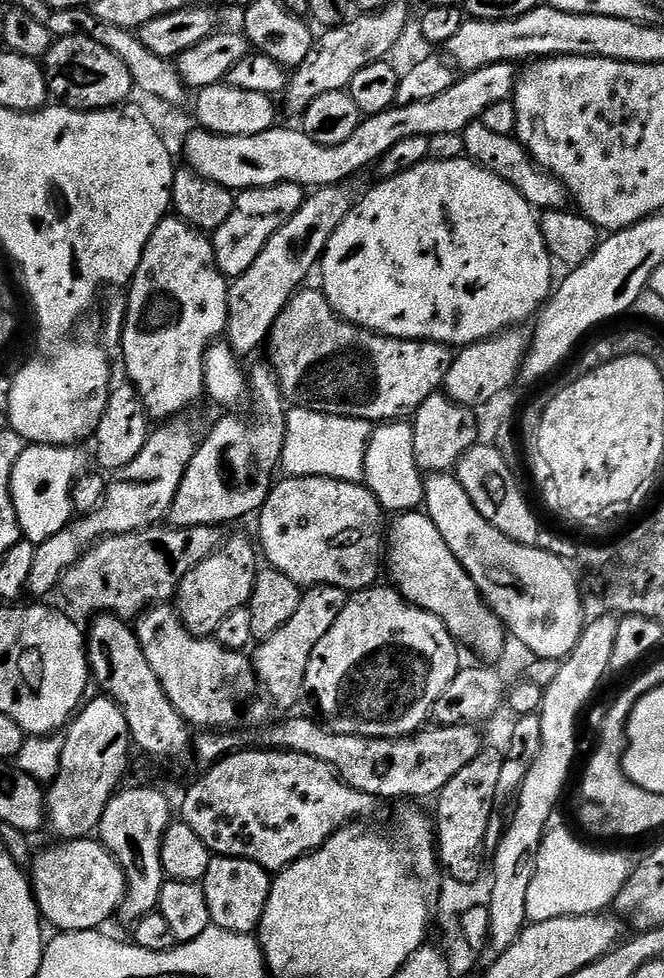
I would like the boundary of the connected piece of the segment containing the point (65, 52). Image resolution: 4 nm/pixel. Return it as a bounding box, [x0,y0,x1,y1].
[42,36,134,108]

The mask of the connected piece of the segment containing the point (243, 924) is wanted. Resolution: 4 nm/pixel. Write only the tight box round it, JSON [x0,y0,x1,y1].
[203,855,273,935]

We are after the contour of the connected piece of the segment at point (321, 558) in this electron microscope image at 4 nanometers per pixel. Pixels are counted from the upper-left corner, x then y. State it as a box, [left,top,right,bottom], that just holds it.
[258,476,386,590]

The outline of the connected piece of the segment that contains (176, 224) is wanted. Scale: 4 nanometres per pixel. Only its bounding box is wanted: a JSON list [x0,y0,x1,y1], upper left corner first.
[118,218,229,421]

